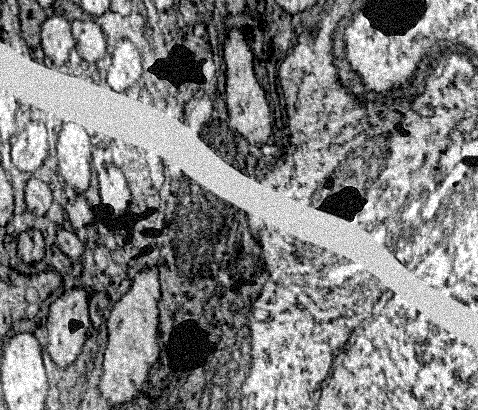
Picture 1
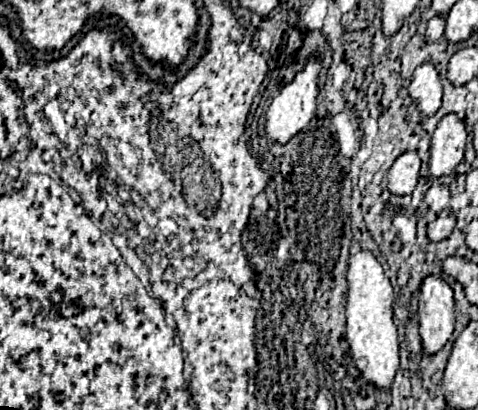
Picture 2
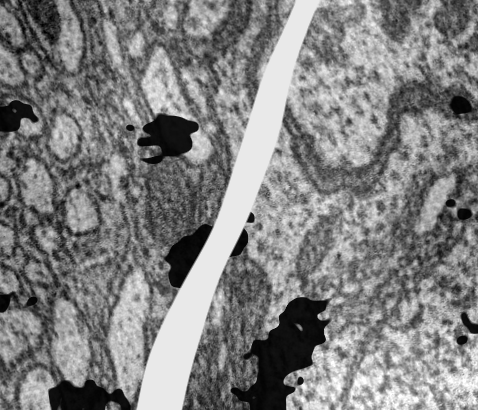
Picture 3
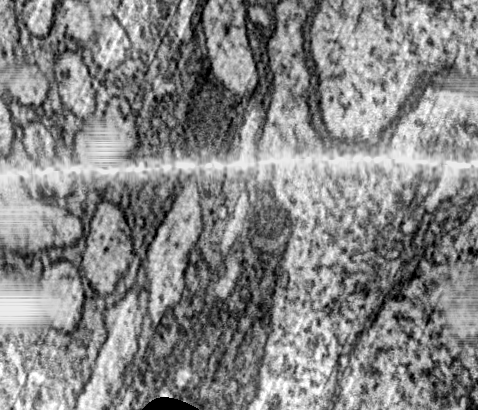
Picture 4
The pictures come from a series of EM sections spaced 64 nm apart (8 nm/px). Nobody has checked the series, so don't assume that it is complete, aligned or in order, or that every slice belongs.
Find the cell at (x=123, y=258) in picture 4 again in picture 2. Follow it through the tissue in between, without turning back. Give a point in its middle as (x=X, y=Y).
(x=435, y=309)

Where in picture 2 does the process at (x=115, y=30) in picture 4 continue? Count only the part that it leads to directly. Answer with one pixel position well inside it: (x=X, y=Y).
(x=425, y=89)

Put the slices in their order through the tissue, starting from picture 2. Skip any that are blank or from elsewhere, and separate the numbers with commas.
2, 1, 3, 4

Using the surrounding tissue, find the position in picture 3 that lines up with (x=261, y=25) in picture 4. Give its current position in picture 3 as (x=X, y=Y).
(x=198, y=82)

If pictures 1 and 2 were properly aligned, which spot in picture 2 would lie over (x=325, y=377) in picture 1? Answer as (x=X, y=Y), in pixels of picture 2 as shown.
(x=180, y=348)

